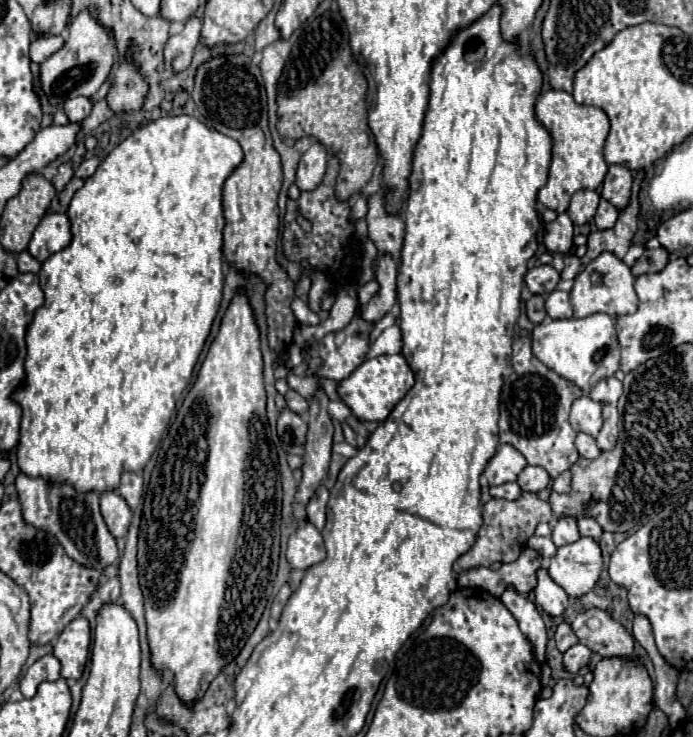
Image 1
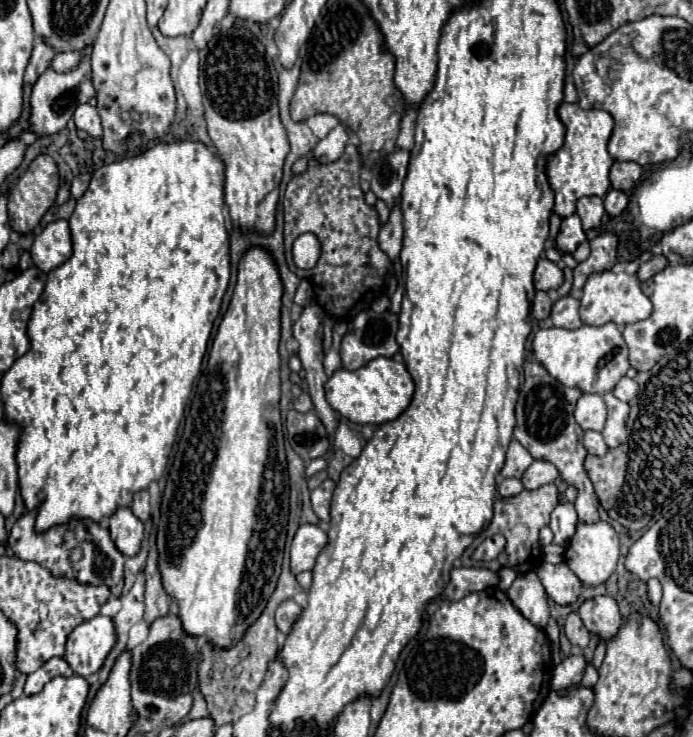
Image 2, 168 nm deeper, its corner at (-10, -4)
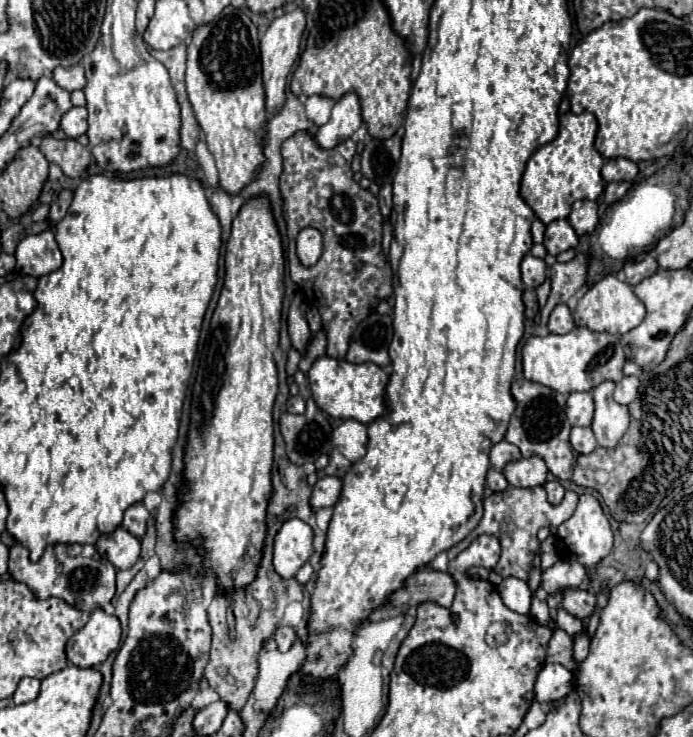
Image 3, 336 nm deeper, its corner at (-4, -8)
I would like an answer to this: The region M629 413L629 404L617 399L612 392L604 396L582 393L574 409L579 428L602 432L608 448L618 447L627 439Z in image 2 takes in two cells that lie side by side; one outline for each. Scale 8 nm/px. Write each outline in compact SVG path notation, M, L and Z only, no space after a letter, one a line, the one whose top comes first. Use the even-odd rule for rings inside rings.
M612 392L604 395L604 401L608 415L602 435L608 448L618 447L624 443L628 436L629 404L617 399Z
M582 393L574 409L575 421L583 431L602 432L607 419L607 406L604 396Z

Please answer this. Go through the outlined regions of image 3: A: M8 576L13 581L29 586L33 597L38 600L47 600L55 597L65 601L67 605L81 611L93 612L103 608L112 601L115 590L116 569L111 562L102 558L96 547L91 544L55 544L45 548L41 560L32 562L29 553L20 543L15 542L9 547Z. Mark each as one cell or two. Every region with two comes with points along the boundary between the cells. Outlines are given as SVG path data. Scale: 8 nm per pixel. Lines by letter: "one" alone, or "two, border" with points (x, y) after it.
A: one

